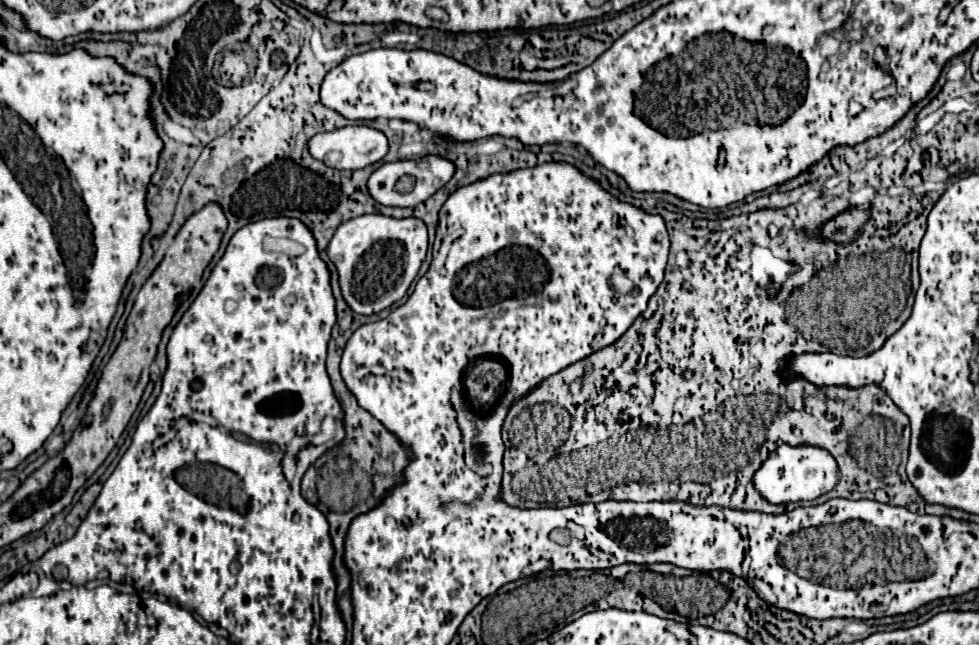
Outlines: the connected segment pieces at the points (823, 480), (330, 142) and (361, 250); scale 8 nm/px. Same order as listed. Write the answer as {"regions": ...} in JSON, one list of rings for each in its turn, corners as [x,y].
{"regions":[[[[780,445],[768,455],[768,459],[760,465],[750,481],[764,501],[772,505],[782,505],[814,501],[820,495],[832,491],[838,485],[838,479],[838,463],[826,449],[814,445]]],[[[342,127],[330,133],[316,133],[308,141],[308,153],[332,169],[362,169],[374,165],[388,153],[388,139],[384,133],[370,127]]],[[[362,215],[344,221],[328,243],[328,257],[338,269],[342,297],[358,315],[374,315],[400,301],[414,281],[428,249],[426,225],[416,219]]]]}

